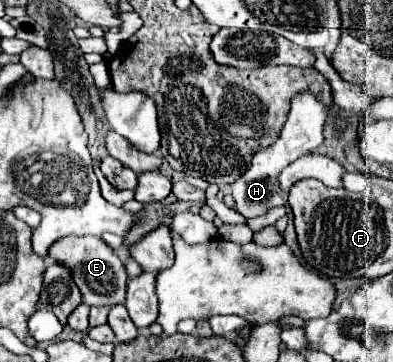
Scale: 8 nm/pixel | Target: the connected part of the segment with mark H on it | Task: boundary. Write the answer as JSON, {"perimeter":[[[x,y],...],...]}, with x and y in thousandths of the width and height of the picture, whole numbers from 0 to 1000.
{"perimeter":[[[763,254],[763,260],[748,265],[743,298],[738,298],[738,320],[733,320],[723,354],[712,359],[707,387],[697,398],[677,403],[677,409],[662,409],[646,425],[631,470],[606,497],[595,497],[585,508],[585,530],[590,530],[590,547],[595,547],[595,580],[601,586],[611,586],[626,608],[636,608],[636,602],[651,602],[651,597],[677,591],[687,575],[702,575],[702,569],[723,569],[728,564],[728,547],[723,547],[723,530],[712,519],[707,486],[758,431],[774,431],[784,420],[799,420],[819,398],[819,387],[824,387],[819,354],[824,354],[830,320],[835,320],[835,298],[824,298],[804,276],[799,260]]]}

